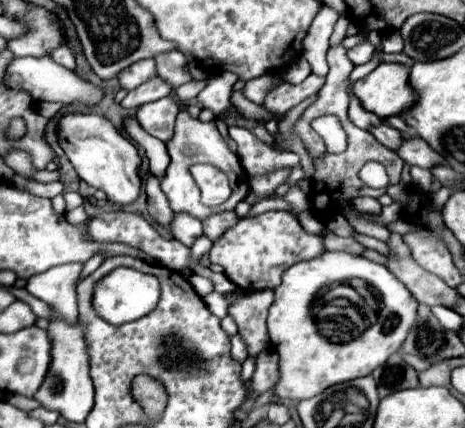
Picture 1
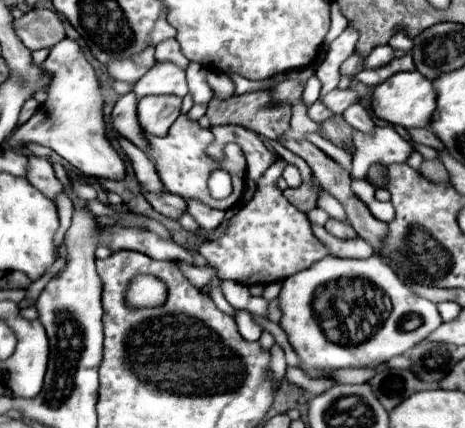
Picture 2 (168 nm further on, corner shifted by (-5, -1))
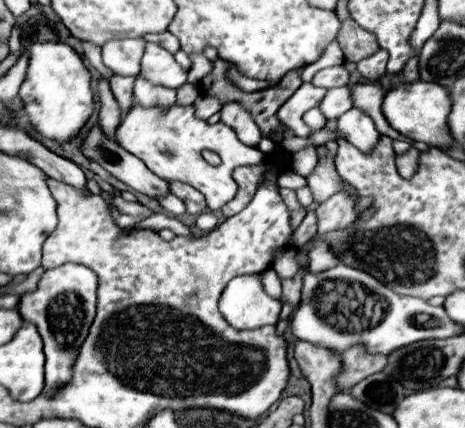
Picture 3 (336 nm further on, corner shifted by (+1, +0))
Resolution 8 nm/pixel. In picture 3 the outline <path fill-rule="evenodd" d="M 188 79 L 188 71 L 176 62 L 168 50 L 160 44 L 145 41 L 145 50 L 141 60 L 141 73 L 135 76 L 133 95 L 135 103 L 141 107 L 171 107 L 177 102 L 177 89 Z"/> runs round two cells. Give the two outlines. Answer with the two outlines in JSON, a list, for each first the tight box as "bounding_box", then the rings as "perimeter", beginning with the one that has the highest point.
[{"bounding_box":[141,41,188,89],"perimeter":[[[145,41],[145,50],[141,60],[141,75],[149,83],[165,88],[179,89],[188,79],[188,71],[176,62],[168,50],[160,44]]]},{"bounding_box":[133,73,177,107],"perimeter":[[[141,73],[135,76],[133,95],[135,103],[141,107],[171,107],[177,102],[177,89],[149,83]]]}]

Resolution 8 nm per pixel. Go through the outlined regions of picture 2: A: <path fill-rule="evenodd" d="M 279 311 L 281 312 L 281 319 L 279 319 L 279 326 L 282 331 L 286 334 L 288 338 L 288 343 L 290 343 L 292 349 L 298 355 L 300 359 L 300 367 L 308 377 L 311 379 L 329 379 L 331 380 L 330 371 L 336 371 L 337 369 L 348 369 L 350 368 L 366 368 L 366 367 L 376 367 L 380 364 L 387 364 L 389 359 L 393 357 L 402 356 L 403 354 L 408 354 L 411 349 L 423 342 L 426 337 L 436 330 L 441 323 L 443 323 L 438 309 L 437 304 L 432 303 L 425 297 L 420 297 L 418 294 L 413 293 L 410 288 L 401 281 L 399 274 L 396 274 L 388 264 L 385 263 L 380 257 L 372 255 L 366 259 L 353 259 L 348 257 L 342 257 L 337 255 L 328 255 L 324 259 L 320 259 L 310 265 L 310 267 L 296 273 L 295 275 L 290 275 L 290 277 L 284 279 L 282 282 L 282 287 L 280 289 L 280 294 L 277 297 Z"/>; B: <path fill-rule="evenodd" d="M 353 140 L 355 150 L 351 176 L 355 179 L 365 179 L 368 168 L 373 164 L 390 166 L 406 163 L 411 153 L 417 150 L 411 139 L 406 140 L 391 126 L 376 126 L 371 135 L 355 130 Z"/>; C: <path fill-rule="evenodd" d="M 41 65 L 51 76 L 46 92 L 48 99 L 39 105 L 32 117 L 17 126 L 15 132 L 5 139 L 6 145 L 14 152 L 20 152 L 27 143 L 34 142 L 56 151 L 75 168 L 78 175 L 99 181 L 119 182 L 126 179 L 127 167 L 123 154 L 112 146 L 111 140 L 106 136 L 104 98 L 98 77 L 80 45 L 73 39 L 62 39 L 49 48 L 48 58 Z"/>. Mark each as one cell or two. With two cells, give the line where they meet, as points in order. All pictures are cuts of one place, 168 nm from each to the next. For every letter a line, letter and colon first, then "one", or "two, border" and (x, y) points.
A: one
B: one
C: one

